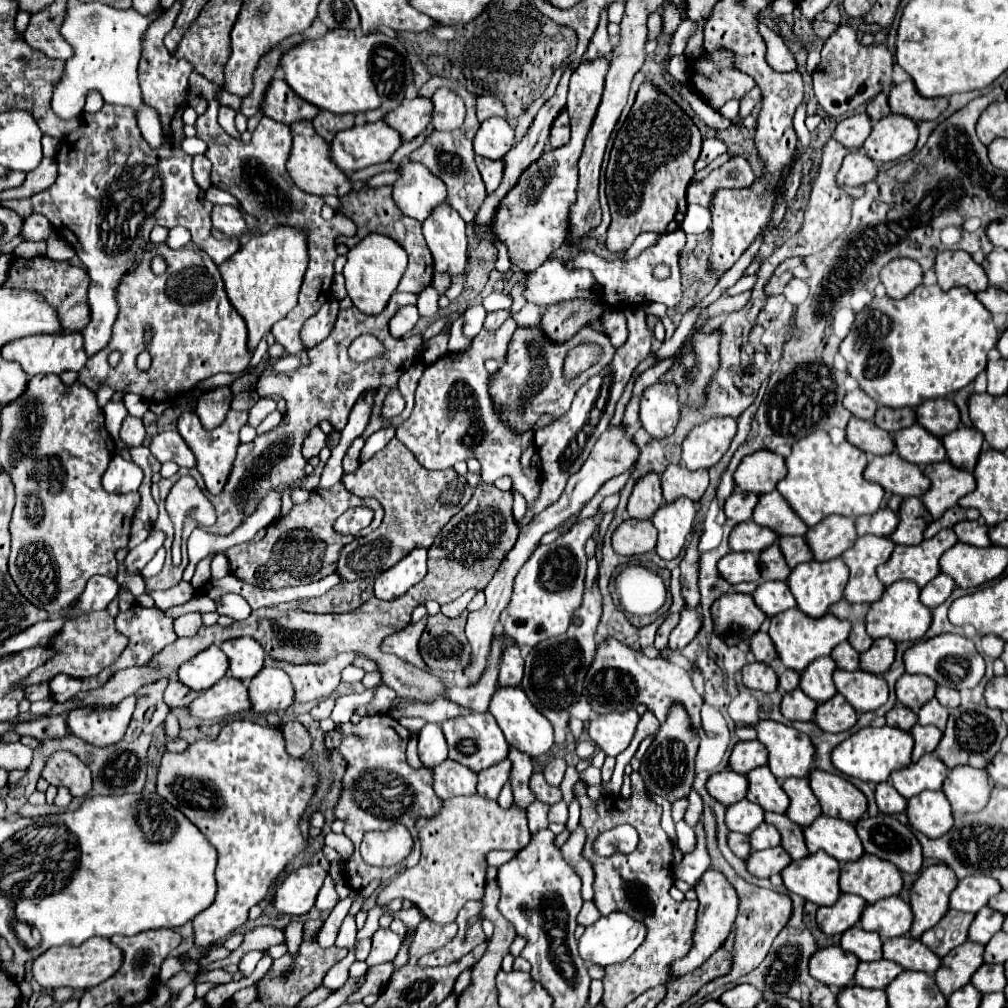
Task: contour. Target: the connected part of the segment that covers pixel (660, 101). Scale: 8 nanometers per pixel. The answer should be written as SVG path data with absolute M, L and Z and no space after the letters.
M647 81L639 87L637 99L631 107L631 113L615 137L609 165L605 171L607 201L609 201L609 209L611 209L611 225L609 225L607 241L605 241L609 251L617 253L617 251L631 247L635 237L641 233L647 233L647 231L663 235L663 233L677 231L681 227L681 221L687 211L685 191L695 173L693 165L701 153L701 141L703 139L701 139L699 129L669 97L661 95Z

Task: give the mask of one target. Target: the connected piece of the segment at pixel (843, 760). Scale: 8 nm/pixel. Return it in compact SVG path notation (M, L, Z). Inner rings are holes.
M863 727L851 737L847 737L843 743L839 743L833 749L831 761L833 767L847 775L861 781L871 783L883 783L889 779L889 773L895 769L901 769L911 763L911 751L913 751L913 737L909 731L901 731L897 727Z

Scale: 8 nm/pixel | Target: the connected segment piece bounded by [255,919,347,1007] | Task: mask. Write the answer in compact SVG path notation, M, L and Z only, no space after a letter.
M307 919L303 923L303 941L301 941L301 947L299 947L299 953L293 957L291 953L279 957L273 967L267 971L267 975L263 979L259 979L255 983L255 989L257 989L257 999L267 1005L267 1007L273 1007L273 1005L285 1005L285 1007L295 1007L299 1003L299 999L303 999L305 995L309 995L309 991L313 991L315 987L321 985L325 973L337 963L341 961L345 955L347 955L347 949L343 947L327 947L323 949L319 943L317 943L317 933L321 929L323 921L321 919Z

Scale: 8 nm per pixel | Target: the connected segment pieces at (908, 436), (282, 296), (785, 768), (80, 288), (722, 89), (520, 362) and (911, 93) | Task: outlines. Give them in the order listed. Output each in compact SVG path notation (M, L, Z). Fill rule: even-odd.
M913 423L911 427L905 427L893 435L895 439L895 451L901 459L915 463L915 465L929 465L945 459L945 447L941 439L935 435L929 435L919 423Z
M273 227L265 235L251 235L231 259L219 265L231 305L247 323L251 349L255 349L261 337L271 331L273 323L283 319L297 305L307 259L307 235L301 227Z
M771 719L757 721L753 729L757 731L757 739L767 747L767 765L779 781L809 775L815 755L809 735Z
M13 257L3 285L39 291L45 297L45 301L57 311L63 331L81 331L89 323L89 307L87 307L89 275L81 267L75 267L65 261L51 261L49 257L31 257L31 259Z
M725 47L713 51L713 53L703 53L697 59L687 59L687 77L689 77L689 83L693 85L695 93L715 111L719 111L731 99L741 99L745 93L749 93L755 87L753 77L745 75L743 71L739 71L735 67L733 51L727 51Z
M537 325L527 327L527 329L519 327L509 343L505 365L497 371L497 375L491 379L491 385L489 385L489 393L493 397L495 409L499 409L501 405L507 405L507 413L499 413L499 417L517 431L531 429L541 415L553 415L553 419L559 419L561 415L565 415L565 411L569 411L575 391L587 381L589 375L595 375L599 369L603 369L613 359L613 353L615 353L615 347L611 345L609 337L605 339L605 335L601 335L589 327L583 327L571 341L567 341L563 345L555 345L549 339L545 339L545 335L537 329ZM571 343L573 345L593 343L593 345L601 347L601 357L593 367L579 373L575 379L565 379L563 365L565 365L569 349L571 349ZM513 375L521 375L515 385L517 387L515 409L513 409ZM513 415L515 415L515 419L513 419Z
M907 79L889 91L889 107L891 107L891 113L915 119L915 123L931 121L945 111L947 97L925 99L917 93L913 79Z

